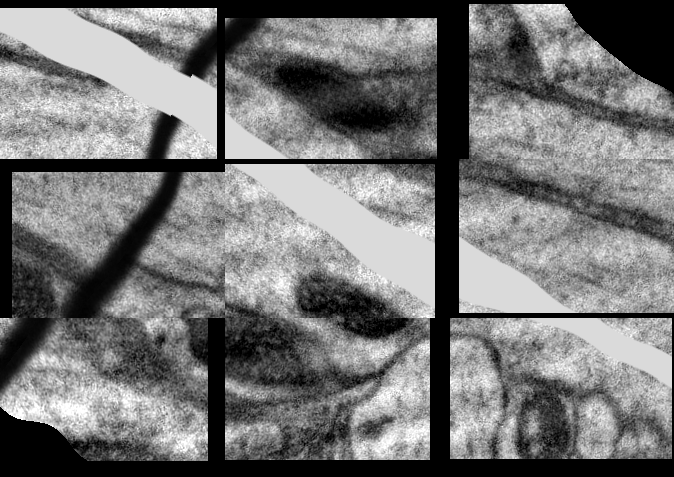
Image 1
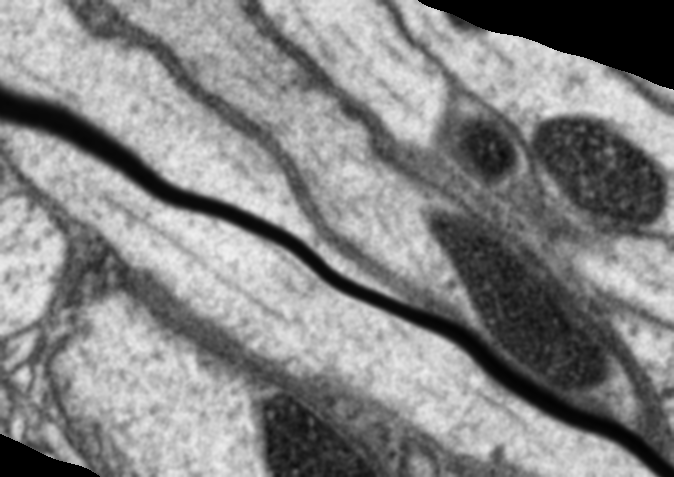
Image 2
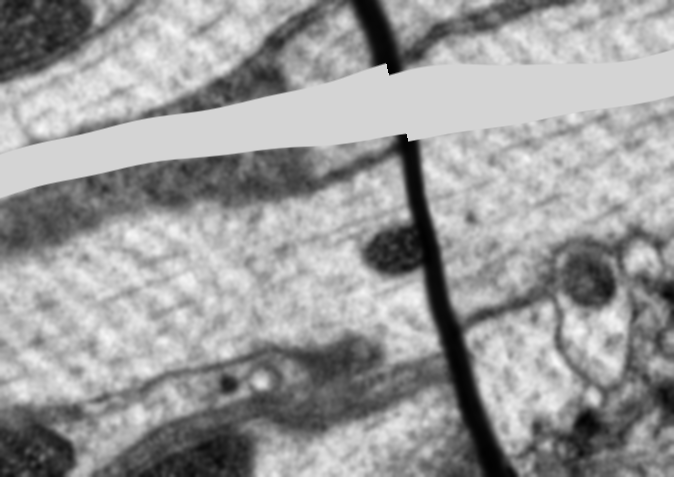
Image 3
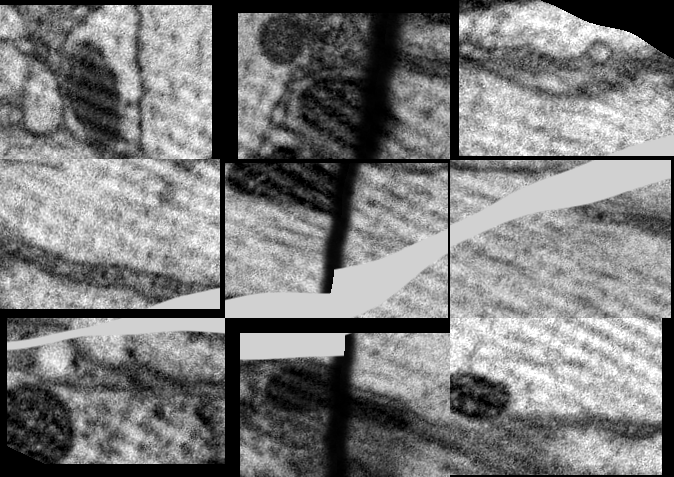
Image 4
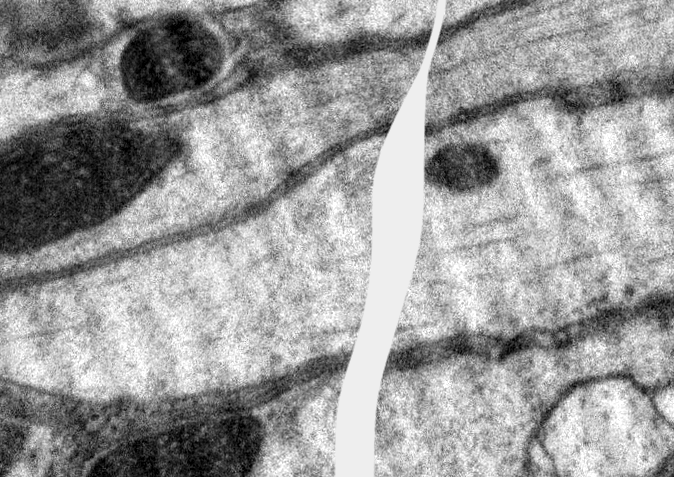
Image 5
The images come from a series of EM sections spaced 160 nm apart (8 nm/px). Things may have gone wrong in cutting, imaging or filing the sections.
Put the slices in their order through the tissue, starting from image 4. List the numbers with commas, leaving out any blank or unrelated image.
4, 1, 3, 2, 5

